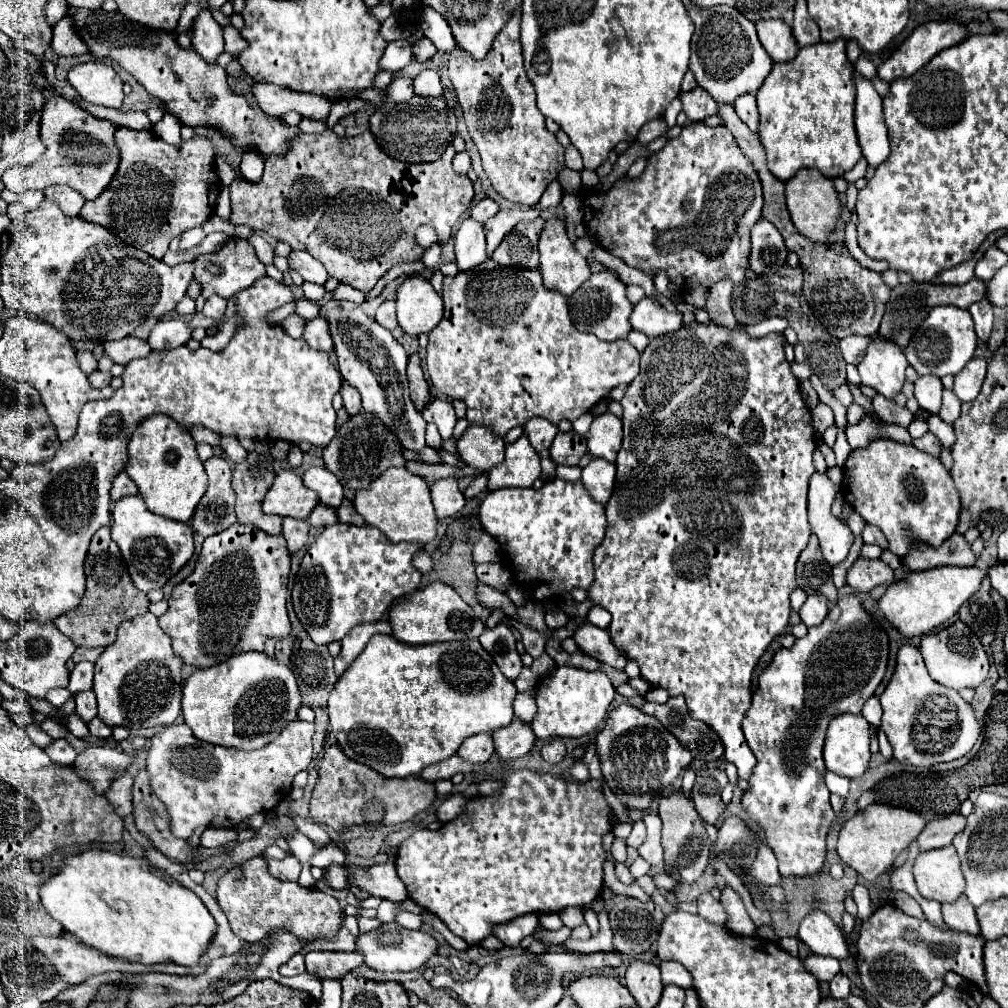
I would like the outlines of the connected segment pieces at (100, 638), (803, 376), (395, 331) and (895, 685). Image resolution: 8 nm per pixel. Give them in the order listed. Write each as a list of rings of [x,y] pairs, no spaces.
[[[100,527],[92,541],[90,549],[84,559],[84,573],[86,573],[86,591],[82,595],[82,601],[76,609],[62,613],[54,619],[54,625],[76,645],[84,649],[94,647],[106,647],[114,643],[116,629],[122,621],[134,619],[136,615],[142,615],[148,611],[148,599],[142,591],[134,589],[134,583],[128,575],[128,569],[124,565],[124,559],[120,555],[120,549],[116,541],[110,537],[110,527]]]
[[[796,361],[790,363],[790,371],[794,373],[794,377],[796,377],[798,381],[806,381],[806,379],[812,375],[812,371],[810,371],[810,367],[808,367],[806,363],[796,363]]]
[[[384,301],[384,303],[378,307],[374,319],[376,319],[382,327],[386,327],[386,329],[394,335],[394,339],[400,339],[400,337],[404,335],[402,327],[400,327],[398,321],[396,321],[396,303],[394,303],[394,301]]]
[[[900,645],[898,655],[896,655],[896,669],[894,675],[890,679],[890,683],[886,685],[884,693],[880,695],[880,703],[884,709],[882,715],[882,723],[880,729],[886,733],[892,749],[894,749],[894,759],[906,765],[936,765],[936,763],[946,763],[946,761],[954,761],[964,757],[972,745],[978,739],[978,721],[974,717],[972,707],[958,695],[958,691],[942,687],[940,683],[936,683],[928,671],[926,665],[922,661],[922,655],[918,651],[918,647],[914,645]]]

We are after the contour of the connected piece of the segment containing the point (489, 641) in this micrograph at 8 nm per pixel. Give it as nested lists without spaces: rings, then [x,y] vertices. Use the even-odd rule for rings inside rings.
[[[498,623],[494,629],[486,629],[480,635],[480,643],[492,655],[506,679],[514,681],[520,675],[524,665],[516,651],[516,639],[512,635],[512,629],[506,623]]]

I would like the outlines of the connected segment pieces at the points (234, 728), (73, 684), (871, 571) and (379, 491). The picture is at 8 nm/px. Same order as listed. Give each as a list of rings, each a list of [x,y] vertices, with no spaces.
[[[242,653],[214,669],[196,669],[182,687],[182,715],[192,733],[200,741],[244,751],[274,741],[282,725],[296,719],[298,707],[300,691],[292,671],[264,653]]]
[[[82,661],[76,663],[74,671],[70,673],[70,693],[80,693],[80,691],[90,691],[92,689],[92,673],[94,673],[94,663]]]
[[[858,557],[858,561],[852,565],[846,577],[848,585],[856,593],[868,593],[878,585],[890,585],[894,579],[896,579],[894,571],[886,563],[882,563],[880,559],[862,559],[862,557]]]
[[[388,469],[354,497],[356,511],[372,527],[378,527],[392,543],[432,543],[436,539],[436,515],[430,501],[428,483],[406,469]]]

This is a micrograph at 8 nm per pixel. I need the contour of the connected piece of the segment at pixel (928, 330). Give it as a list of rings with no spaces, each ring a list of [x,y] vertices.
[[[940,305],[928,313],[926,323],[922,323],[920,329],[914,333],[906,349],[906,359],[916,369],[918,375],[936,375],[936,377],[956,375],[974,357],[976,345],[978,337],[974,333],[970,313],[952,305]]]

